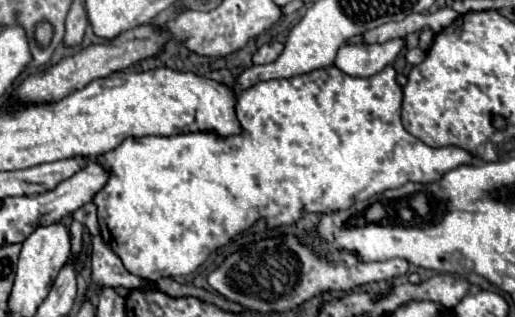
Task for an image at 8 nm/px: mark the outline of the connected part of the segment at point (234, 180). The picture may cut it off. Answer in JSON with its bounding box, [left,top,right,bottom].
[93,64,473,280]

